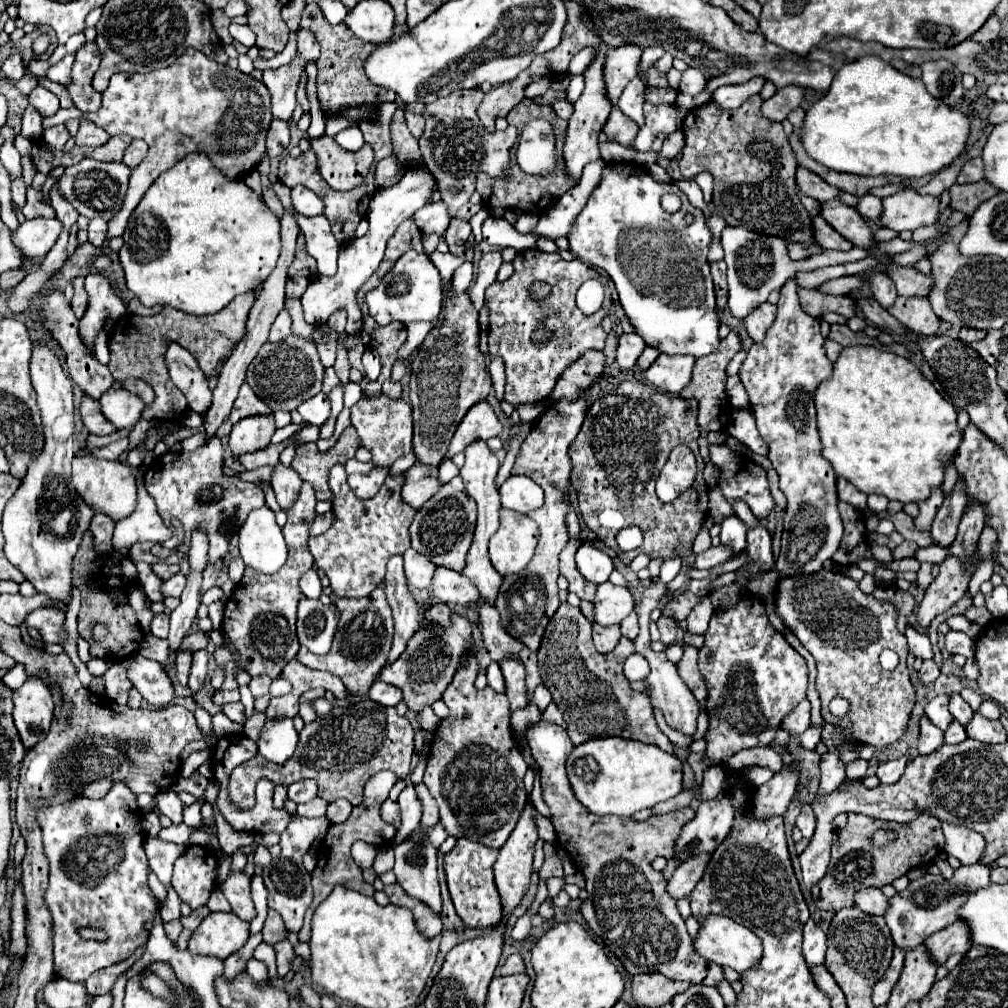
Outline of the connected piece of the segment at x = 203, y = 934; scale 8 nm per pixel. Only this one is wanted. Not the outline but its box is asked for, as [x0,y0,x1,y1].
[187,912,249,960]

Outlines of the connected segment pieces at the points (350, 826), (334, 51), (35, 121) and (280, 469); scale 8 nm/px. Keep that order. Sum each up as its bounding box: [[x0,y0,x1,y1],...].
[[299,770,397,942],[301,2,397,112],[21,108,43,136],[271,462,303,510]]

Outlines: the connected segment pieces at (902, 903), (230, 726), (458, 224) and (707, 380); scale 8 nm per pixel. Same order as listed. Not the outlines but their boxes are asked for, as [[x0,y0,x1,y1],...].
[[885,864,991,950],[213,712,243,736],[445,218,471,244],[681,332,741,432]]

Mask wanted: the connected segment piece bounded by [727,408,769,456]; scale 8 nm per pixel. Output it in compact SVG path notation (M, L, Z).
M749 408L739 410L739 412L733 414L733 420L731 420L731 426L727 428L727 432L733 438L737 438L741 444L745 444L747 448L751 448L753 452L757 452L761 456L767 456L769 446L759 436L759 430L755 426L755 418L753 418L753 414L751 414Z

